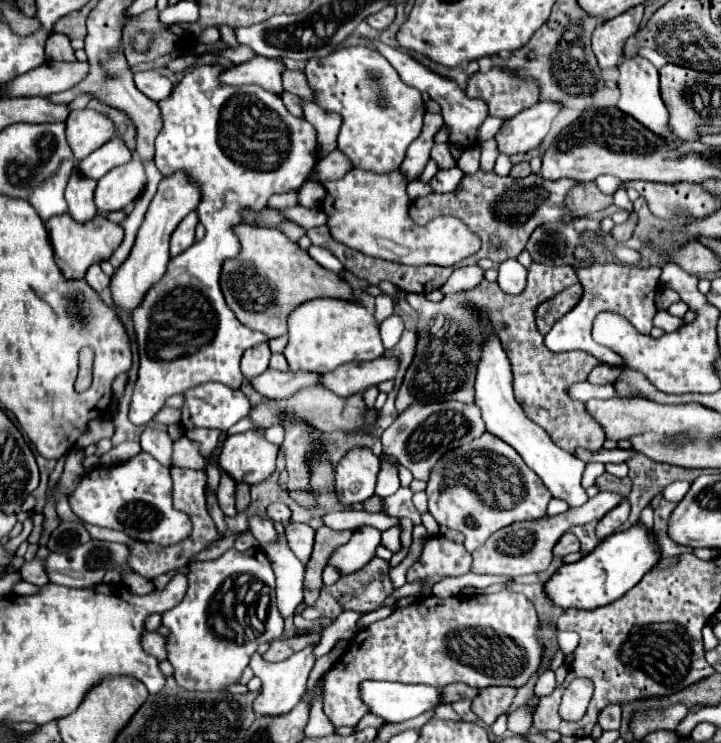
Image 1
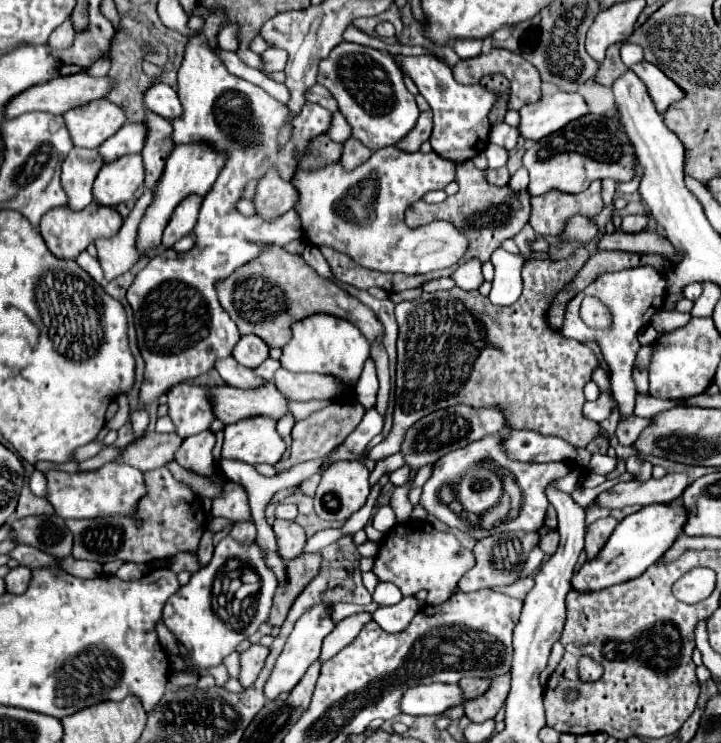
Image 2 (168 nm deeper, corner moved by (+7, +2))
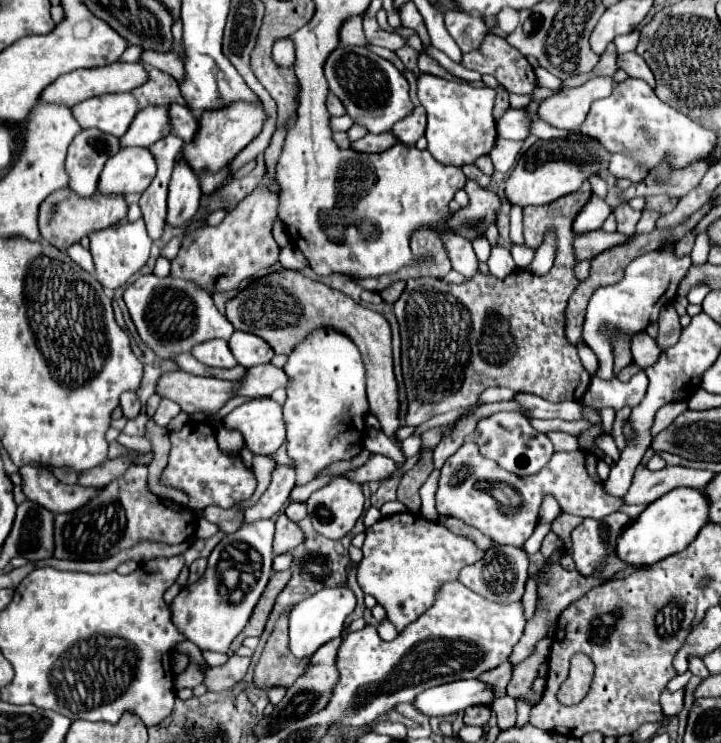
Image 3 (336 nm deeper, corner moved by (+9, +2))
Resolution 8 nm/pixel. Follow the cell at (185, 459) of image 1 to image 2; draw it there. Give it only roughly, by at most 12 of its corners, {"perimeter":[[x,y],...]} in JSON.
{"perimeter":[[145,433],[115,463],[139,471],[165,467],[183,439]]}

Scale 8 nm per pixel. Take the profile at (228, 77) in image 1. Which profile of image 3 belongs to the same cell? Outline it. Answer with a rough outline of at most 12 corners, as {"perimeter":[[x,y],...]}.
{"perimeter":[[289,39],[273,45],[273,61],[281,67],[295,63],[295,49]]}

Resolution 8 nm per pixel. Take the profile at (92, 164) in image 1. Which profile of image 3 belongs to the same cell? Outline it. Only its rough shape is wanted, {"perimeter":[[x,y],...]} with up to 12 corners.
{"perimeter":[[141,109],[121,147],[149,147],[171,133],[165,109]]}

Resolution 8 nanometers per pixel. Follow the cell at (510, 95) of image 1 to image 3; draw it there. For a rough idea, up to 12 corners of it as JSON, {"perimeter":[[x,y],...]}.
{"perimeter":[[487,35],[461,59],[509,93],[531,95],[537,77],[503,37]]}

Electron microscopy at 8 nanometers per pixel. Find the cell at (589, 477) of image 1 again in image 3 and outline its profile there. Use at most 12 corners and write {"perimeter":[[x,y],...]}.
{"perimeter":[[545,495],[541,521],[553,521],[559,515],[557,499],[553,495]]}

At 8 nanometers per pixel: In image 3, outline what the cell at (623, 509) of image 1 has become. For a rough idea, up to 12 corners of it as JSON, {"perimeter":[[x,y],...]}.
{"perimeter":[[611,513],[585,519],[571,533],[581,575],[611,577],[617,537],[631,519]]}

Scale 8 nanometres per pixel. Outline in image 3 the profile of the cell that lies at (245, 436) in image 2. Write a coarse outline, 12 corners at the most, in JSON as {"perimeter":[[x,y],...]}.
{"perimeter":[[271,397],[233,409],[223,423],[253,455],[285,443],[281,405]]}

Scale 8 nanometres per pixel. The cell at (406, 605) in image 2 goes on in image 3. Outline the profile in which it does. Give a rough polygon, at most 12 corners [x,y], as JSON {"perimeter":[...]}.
{"perimeter":[[387,617],[377,625],[379,637],[385,641],[397,637],[395,629]]}

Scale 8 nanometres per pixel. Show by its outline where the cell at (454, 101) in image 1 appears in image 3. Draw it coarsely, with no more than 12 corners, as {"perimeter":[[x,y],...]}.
{"perimeter":[[417,75],[427,149],[463,167],[495,145],[495,89]]}

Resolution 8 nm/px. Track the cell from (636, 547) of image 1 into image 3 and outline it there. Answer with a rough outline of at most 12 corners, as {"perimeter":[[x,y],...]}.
{"perimeter":[[681,487],[623,529],[617,557],[655,565],[705,523],[705,497]]}

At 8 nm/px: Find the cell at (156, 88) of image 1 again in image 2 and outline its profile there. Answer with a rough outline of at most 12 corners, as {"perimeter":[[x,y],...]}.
{"perimeter":[[163,81],[147,89],[145,105],[173,121],[183,111],[177,93]]}

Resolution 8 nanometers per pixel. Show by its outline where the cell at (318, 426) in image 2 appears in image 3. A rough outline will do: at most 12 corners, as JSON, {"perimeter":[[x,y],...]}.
{"perimeter":[[275,465],[269,489],[245,511],[243,523],[273,517],[295,485],[295,465]]}

